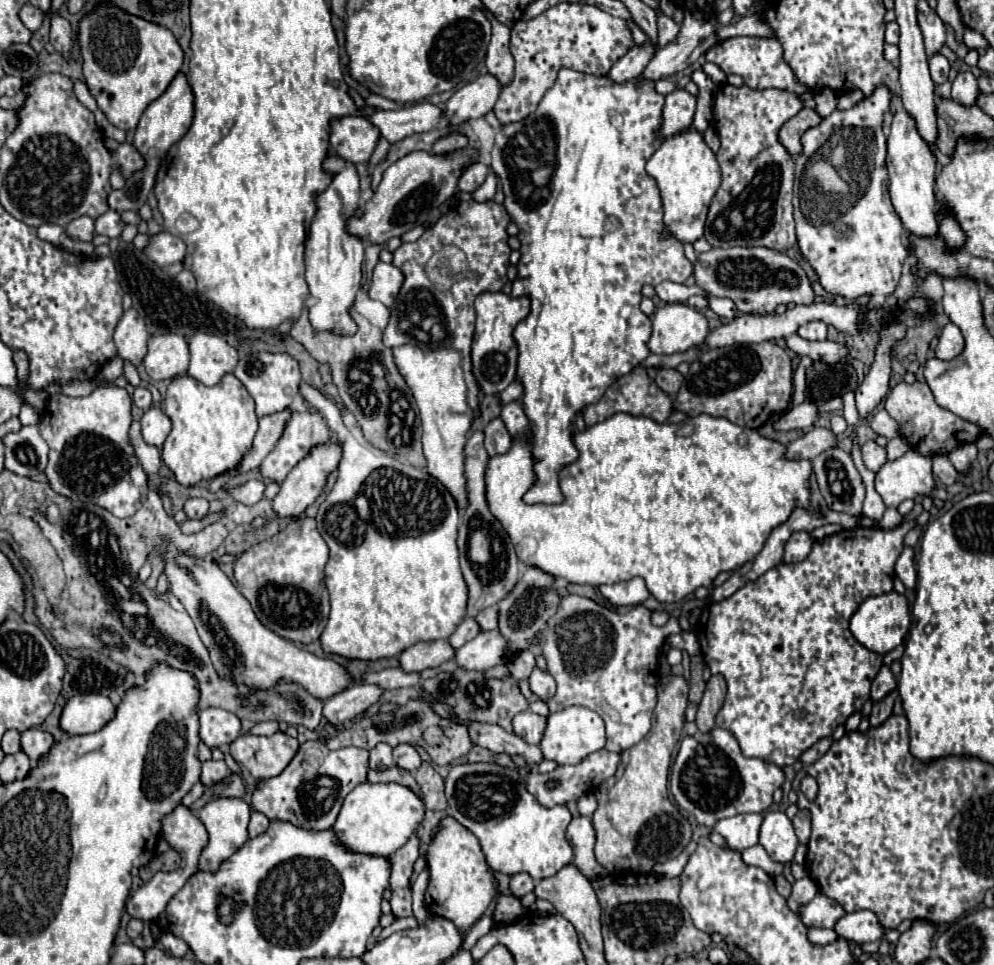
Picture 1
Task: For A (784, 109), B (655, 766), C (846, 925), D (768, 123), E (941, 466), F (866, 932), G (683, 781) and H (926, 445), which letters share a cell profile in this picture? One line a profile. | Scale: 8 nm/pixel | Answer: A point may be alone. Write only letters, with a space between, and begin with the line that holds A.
A D
B
C F
E
G
H

